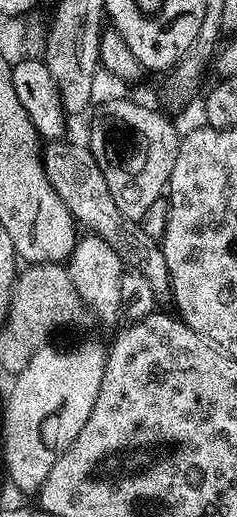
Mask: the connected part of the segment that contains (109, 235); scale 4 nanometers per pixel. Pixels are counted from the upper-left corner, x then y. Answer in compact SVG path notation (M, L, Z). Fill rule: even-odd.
M70 138L48 140L42 145L41 155L45 174L53 190L57 190L57 198L65 202L72 218L82 227L84 224L87 227L84 229L90 233L109 242L117 250L124 265L140 271L149 280L156 297L166 297L171 291L171 279L165 266L165 254L160 241L149 238L138 219L121 214L121 210L117 210L113 194L109 194L109 182L105 182L105 174L101 174L101 166L97 166L97 158L93 158L90 147L86 143L74 144Z

